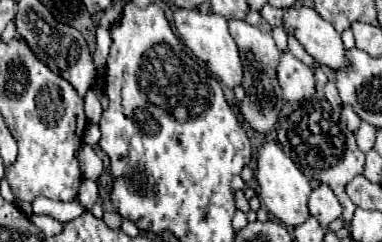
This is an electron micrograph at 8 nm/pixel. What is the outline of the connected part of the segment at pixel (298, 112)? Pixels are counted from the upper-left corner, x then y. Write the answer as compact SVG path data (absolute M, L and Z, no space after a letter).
M309 99L299 109L295 109L291 115L279 119L277 129L277 141L285 155L301 169L309 179L317 179L325 185L329 185L343 207L343 221L351 223L355 205L349 201L345 193L345 185L355 177L363 173L365 165L365 153L357 147L355 135L345 127L345 123L339 121L339 113L331 109L327 99Z

